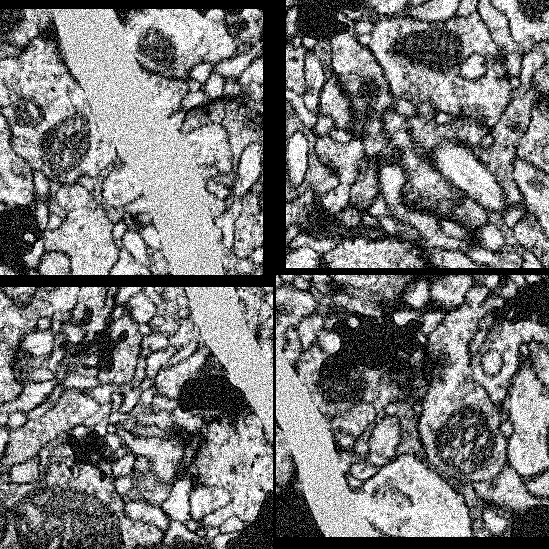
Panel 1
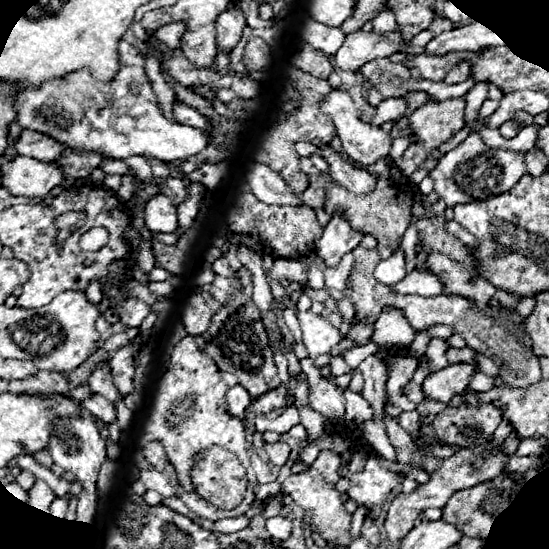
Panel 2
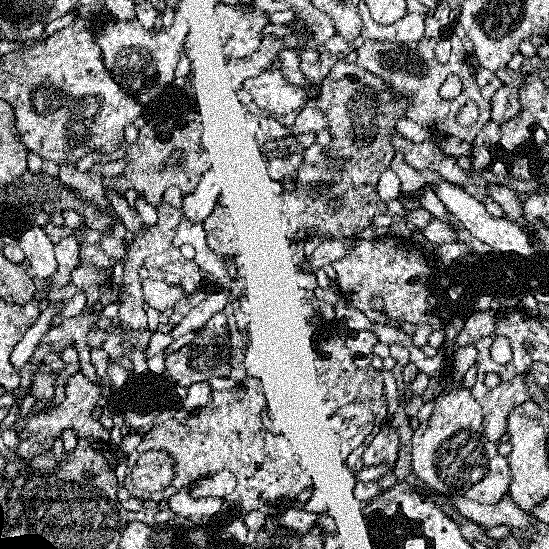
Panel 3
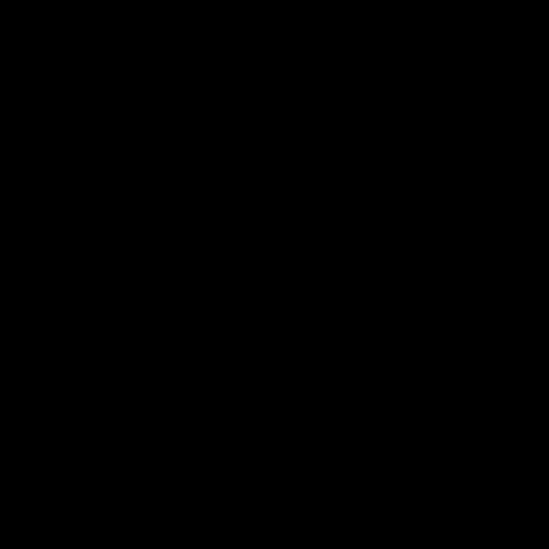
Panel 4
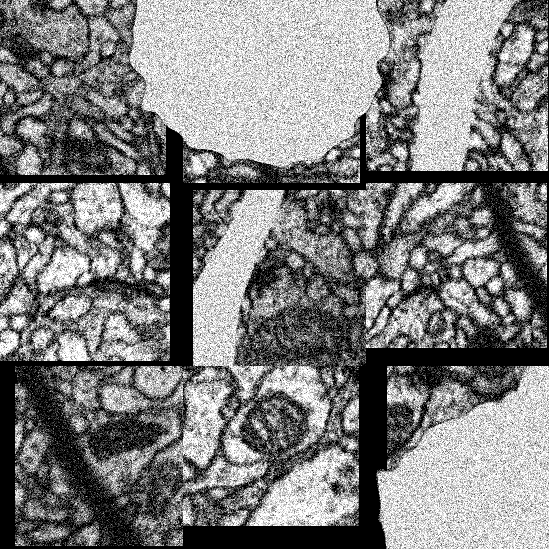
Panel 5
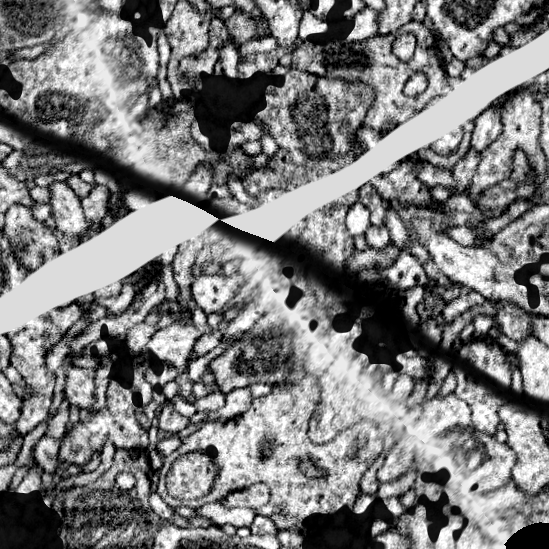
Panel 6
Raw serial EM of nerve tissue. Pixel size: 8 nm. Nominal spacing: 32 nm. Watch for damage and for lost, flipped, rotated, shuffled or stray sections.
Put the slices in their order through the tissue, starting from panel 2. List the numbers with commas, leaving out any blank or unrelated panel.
2, 6, 3, 5, 1

